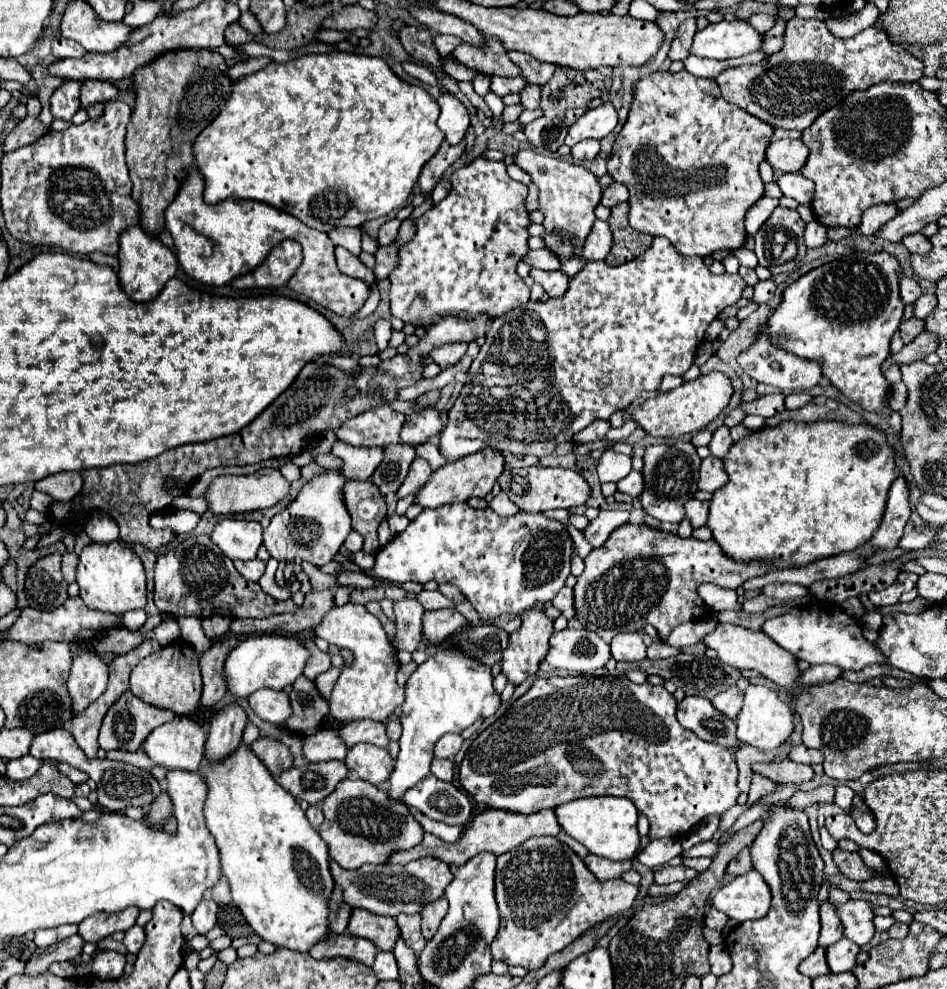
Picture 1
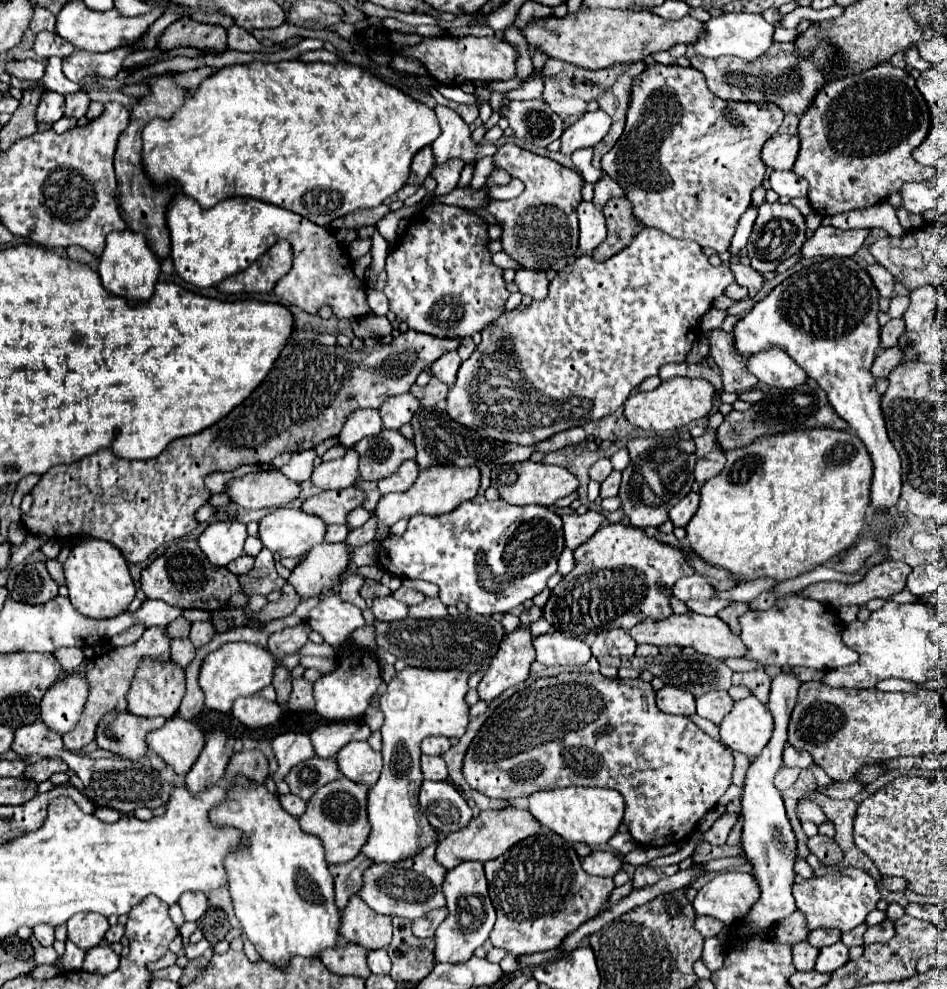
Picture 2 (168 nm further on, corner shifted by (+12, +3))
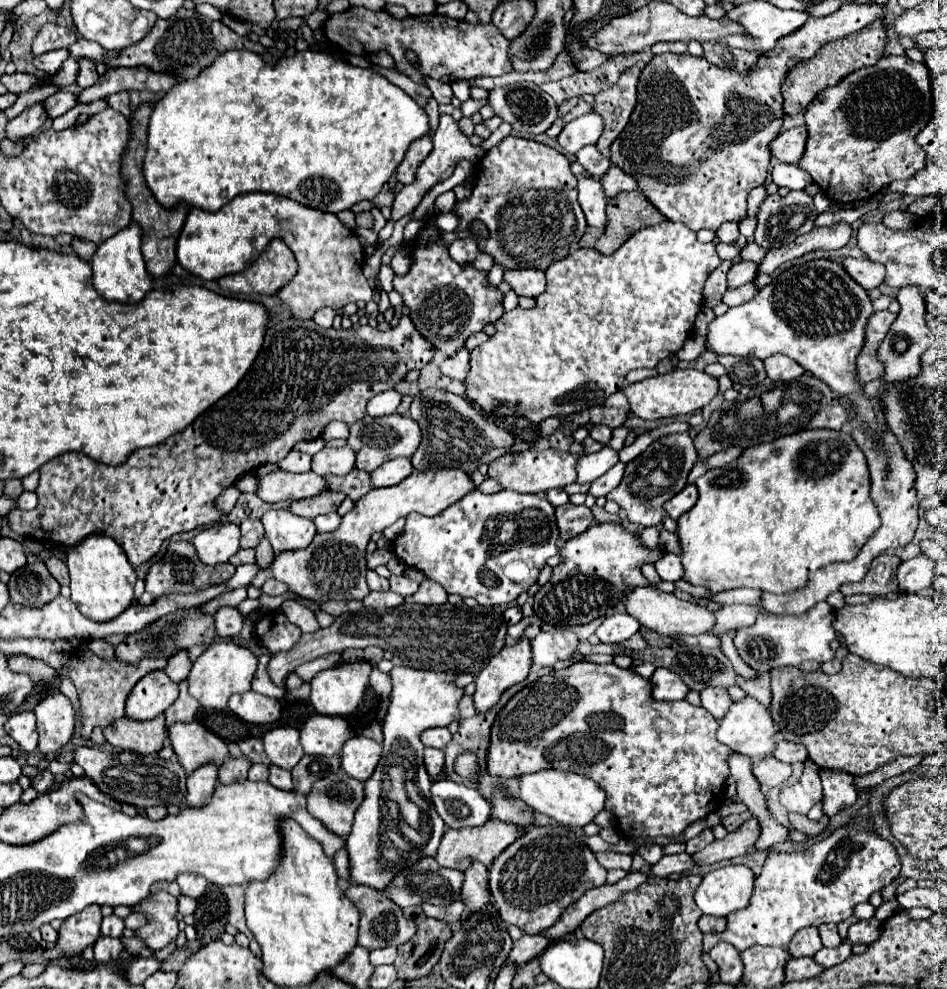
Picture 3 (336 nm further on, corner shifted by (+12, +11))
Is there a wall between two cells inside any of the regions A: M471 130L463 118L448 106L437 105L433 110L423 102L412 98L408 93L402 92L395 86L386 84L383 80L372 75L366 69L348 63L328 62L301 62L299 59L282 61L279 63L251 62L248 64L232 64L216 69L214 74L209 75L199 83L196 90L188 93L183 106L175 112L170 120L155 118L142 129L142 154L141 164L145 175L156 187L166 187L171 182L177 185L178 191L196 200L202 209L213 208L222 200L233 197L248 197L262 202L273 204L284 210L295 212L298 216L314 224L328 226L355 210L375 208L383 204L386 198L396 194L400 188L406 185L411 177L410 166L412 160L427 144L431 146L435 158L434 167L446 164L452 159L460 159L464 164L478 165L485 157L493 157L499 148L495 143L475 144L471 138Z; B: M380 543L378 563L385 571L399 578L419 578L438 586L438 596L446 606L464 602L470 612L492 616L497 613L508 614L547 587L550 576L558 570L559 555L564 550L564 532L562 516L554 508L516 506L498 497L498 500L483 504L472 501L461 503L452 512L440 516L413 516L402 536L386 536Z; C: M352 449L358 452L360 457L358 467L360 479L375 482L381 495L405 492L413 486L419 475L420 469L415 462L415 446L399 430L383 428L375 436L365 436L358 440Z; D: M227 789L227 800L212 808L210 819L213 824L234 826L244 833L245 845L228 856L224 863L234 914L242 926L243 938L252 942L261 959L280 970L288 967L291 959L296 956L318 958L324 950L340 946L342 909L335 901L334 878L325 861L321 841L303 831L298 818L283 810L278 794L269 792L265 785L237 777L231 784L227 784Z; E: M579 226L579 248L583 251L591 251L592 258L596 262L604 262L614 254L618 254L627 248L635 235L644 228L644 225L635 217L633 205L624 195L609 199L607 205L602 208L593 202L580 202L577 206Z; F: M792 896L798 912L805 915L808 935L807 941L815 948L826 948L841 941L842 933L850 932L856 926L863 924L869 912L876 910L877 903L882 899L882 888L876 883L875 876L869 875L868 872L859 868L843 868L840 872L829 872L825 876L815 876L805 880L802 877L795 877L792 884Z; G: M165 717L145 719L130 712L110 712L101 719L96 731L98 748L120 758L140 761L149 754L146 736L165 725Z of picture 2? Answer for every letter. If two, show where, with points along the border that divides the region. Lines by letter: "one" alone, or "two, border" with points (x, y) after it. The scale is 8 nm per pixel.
A: two, border (434, 110), (440, 127), (440, 134), (430, 145)
B: one
C: two, border (414, 459), (406, 459), (389, 475), (375, 482)
D: one
E: two, border (603, 209), (606, 235), (591, 251)
F: two, border (809, 932), (818, 928), (836, 928), (841, 933)
G: one

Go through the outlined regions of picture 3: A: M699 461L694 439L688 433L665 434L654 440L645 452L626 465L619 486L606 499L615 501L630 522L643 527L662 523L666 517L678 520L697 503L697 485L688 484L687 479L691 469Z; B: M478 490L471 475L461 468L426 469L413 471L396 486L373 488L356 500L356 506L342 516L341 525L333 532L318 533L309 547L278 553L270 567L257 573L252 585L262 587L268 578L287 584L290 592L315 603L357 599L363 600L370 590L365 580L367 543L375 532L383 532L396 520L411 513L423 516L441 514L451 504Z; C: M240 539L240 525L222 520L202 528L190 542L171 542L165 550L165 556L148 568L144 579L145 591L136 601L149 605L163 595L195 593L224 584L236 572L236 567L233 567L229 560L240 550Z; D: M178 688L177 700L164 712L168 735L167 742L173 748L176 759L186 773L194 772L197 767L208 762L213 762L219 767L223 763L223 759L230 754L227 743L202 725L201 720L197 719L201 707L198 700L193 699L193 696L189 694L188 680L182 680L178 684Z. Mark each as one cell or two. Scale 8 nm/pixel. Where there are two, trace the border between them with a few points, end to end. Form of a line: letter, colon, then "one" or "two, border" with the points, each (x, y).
A: two, border (687, 484), (663, 505), (668, 516)
B: one
C: two, border (192, 541), (192, 546), (202, 562), (212, 566), (228, 561)
D: two, border (197, 719), (187, 722), (176, 721), (166, 727)

